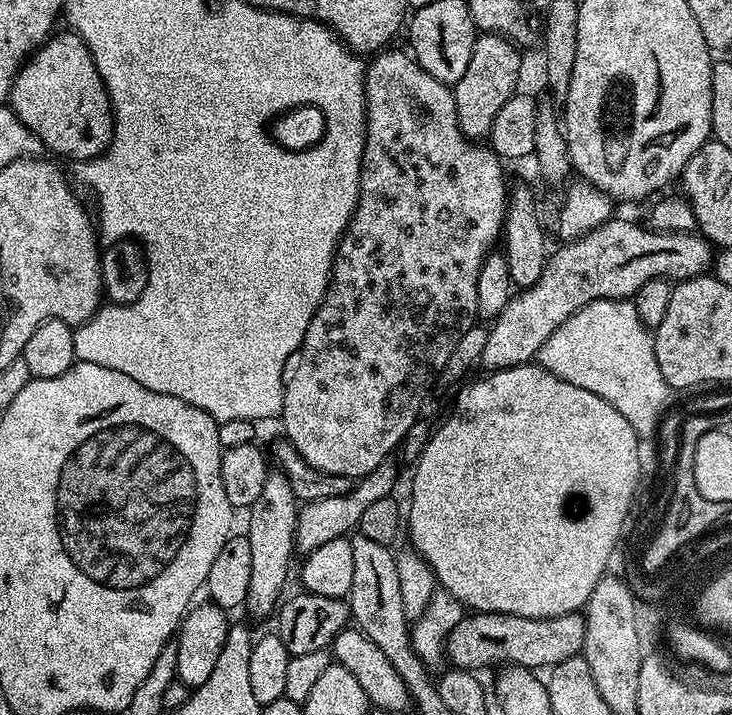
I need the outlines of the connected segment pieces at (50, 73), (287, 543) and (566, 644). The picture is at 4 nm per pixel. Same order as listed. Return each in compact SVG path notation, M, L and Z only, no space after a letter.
M71 30L59 32L35 49L16 75L10 107L12 113L38 137L49 153L57 152L60 156L69 156L72 162L83 162L103 156L112 143L112 103L108 100L108 92L104 89L104 83L84 39Z
M279 470L269 471L260 497L248 509L250 518L245 533L247 541L250 542L253 565L250 568L250 585L244 608L256 618L264 618L271 613L273 615L283 597L282 590L288 578L289 562L295 549L299 509L293 487L284 473Z
M477 612L466 614L454 626L448 636L447 655L452 655L451 667L465 670L481 670L505 662L522 665L524 668L541 670L551 668L566 658L583 651L585 621L583 615L556 615L554 618L522 618L521 615L506 615L501 612Z

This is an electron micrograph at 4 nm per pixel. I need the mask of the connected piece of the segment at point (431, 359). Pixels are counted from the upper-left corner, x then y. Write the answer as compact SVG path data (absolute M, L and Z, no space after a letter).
M384 50L379 54L373 55L367 61L366 71L364 73L364 89L366 90L366 142L364 143L364 157L362 158L363 170L360 171L360 200L356 203L356 209L352 215L352 221L348 224L344 236L340 239L340 245L336 247L336 259L332 262L332 278L328 282L328 293L324 295L324 301L318 306L318 310L314 314L314 318L310 322L310 326L306 330L306 338L300 343L300 349L294 354L290 354L290 358L284 364L284 373L282 374L282 382L284 383L284 411L282 413L282 421L284 420L283 435L294 446L294 450L298 450L298 454L302 454L302 458L311 468L317 468L319 472L326 474L338 474L339 476L350 476L359 478L370 474L370 470L374 470L378 465L385 463L389 459L388 456L400 443L404 440L404 435L408 431L415 429L418 424L416 415L420 412L420 403L424 400L424 395L428 392L428 387L439 377L440 371L446 366L446 358L450 358L450 353L453 352L454 346L458 346L458 338L462 338L462 334L466 334L466 330L473 328L477 323L478 313L478 278L480 271L484 269L484 262L488 259L492 248L497 247L498 241L502 236L504 227L504 210L506 207L506 184L504 188L504 168L501 157L497 156L492 151L491 147L482 146L483 143L473 142L469 137L465 136L458 122L458 114L456 113L456 94L449 85L438 82L438 78L434 78L430 74L426 74L426 70L422 70L422 66L417 64L415 59L407 51L392 52L393 50Z

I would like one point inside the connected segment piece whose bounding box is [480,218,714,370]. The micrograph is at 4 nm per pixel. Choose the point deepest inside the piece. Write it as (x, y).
(611, 262)

